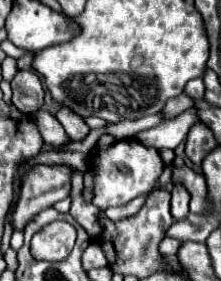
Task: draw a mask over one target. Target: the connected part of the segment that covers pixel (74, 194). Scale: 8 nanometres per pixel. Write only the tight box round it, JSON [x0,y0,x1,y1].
[69,169,101,239]

